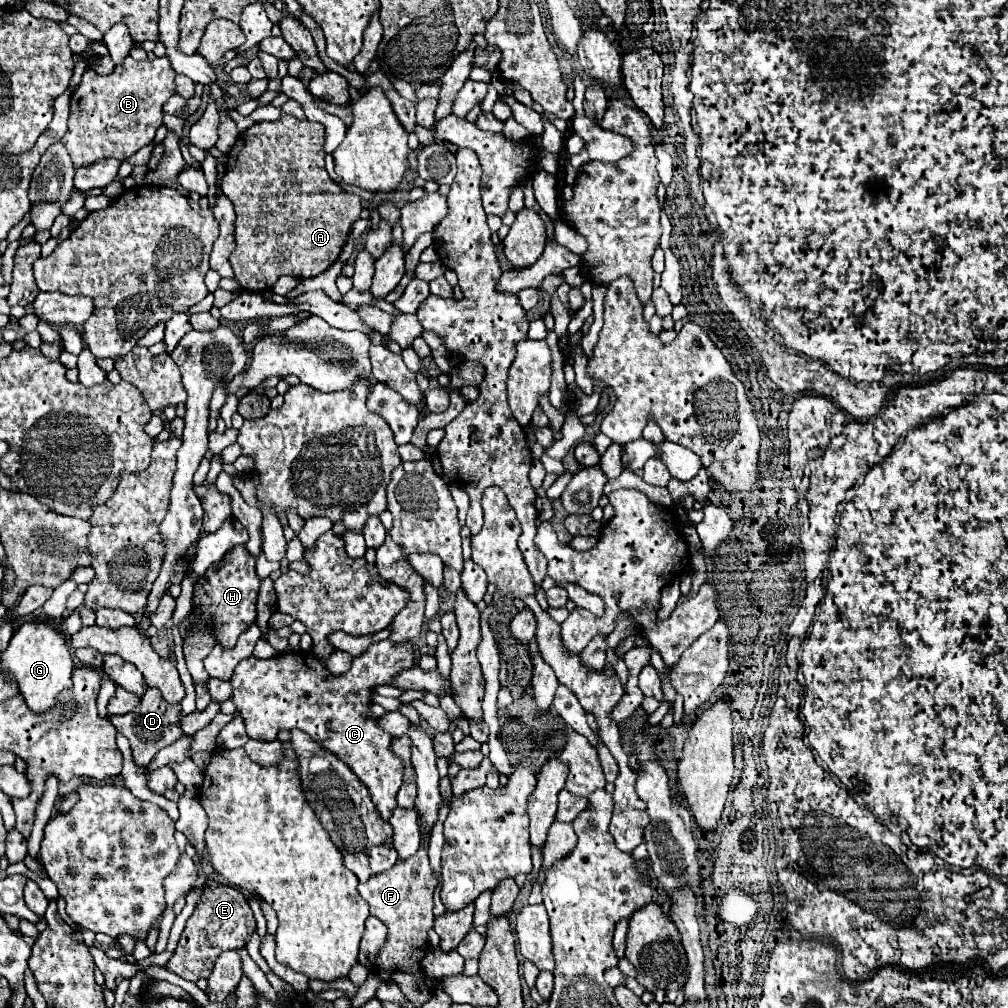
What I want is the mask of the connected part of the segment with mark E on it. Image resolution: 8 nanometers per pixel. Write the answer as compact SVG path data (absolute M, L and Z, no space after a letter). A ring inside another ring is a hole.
M228 884L214 886L210 892L204 892L194 914L188 918L186 928L178 940L178 946L172 954L172 958L166 964L166 968L190 982L208 978L214 968L216 958L224 950L244 948L254 932L256 932L256 920L254 920L252 910L250 910L246 898L242 896L242 892L238 888L230 888Z

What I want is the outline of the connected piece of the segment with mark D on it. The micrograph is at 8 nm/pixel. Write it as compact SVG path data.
M146 688L146 692L142 694L142 702L132 712L128 712L124 716L108 716L108 720L112 722L112 726L118 732L122 732L130 740L134 764L144 768L144 766L148 766L148 762L152 760L152 756L160 748L176 742L182 736L182 730L178 728L178 714L180 714L180 710L182 710L180 706L166 704L162 700L158 688Z

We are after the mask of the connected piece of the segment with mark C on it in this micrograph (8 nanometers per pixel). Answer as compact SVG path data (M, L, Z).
M382 640L372 644L364 654L356 656L352 660L352 668L342 674L342 676L332 676L322 660L314 658L312 652L304 654L300 650L290 652L290 654L278 654L270 660L254 658L248 656L238 664L234 670L234 676L230 680L234 688L232 702L240 710L240 716L244 718L246 732L250 738L258 740L274 740L280 730L292 730L300 728L306 732L310 738L314 738L318 744L322 744L328 752L334 752L334 756L342 758L344 764L366 784L374 806L378 808L378 814L382 820L390 818L390 812L396 808L396 792L402 786L402 762L390 752L390 740L392 736L386 734L378 724L376 718L370 716L370 692L374 690L376 684L390 684L390 678L396 676L398 672L412 668L414 666L414 648L412 644L392 644L390 640Z

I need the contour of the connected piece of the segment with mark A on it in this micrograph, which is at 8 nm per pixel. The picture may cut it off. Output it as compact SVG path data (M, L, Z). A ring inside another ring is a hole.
M282 114L276 122L260 122L242 132L228 152L222 192L236 210L236 248L230 264L238 284L250 292L266 292L280 276L314 278L330 268L350 234L352 224L360 218L360 198L346 194L324 168L324 126L320 122L296 120Z

